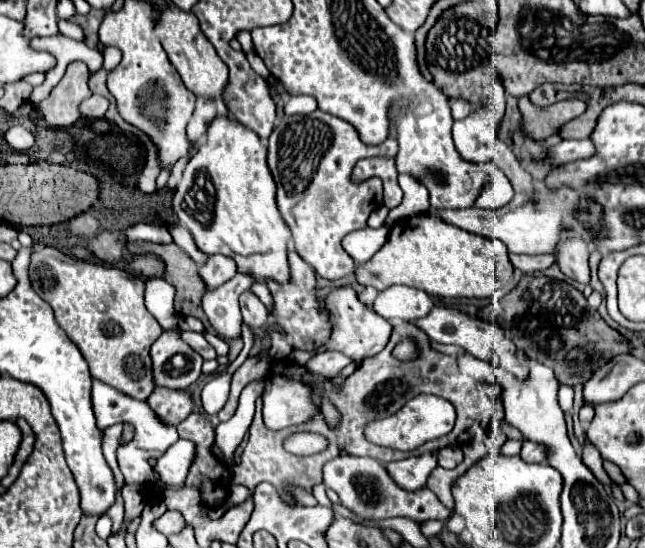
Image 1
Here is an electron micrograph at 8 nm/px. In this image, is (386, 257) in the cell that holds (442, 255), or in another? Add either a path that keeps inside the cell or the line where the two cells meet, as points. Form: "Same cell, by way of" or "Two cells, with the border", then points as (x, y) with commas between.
Same cell, by way of (401, 261)

